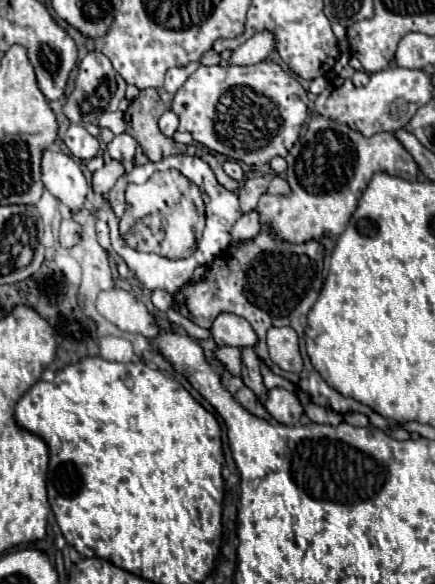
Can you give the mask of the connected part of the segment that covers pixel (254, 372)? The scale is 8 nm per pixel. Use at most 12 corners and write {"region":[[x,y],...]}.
{"region":[[252,348],[242,350],[242,380],[264,404],[268,390]]}

